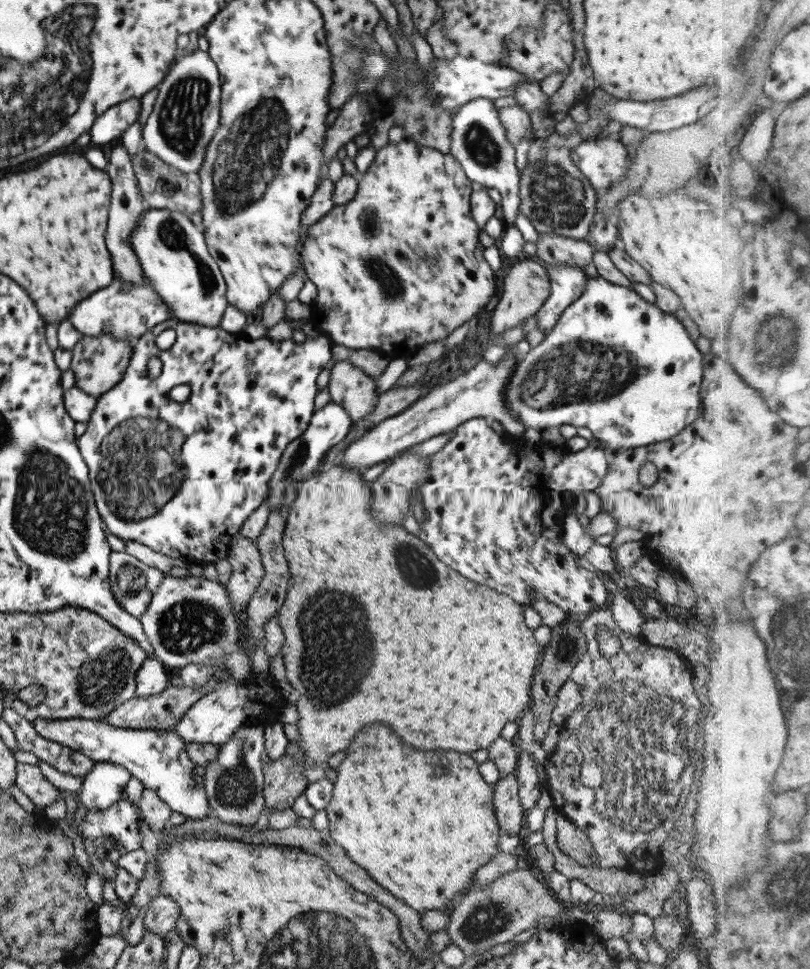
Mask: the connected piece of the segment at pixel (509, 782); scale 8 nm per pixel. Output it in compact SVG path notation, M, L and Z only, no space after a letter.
M509 773L492 786L493 815L497 825L509 834L524 834L525 811L517 795L516 774Z

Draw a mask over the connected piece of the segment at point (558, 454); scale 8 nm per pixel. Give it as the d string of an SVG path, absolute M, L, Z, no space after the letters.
M483 417L469 418L469 420L459 423L454 428L454 432L451 432L446 444L436 453L429 456L429 470L425 472L425 480L421 480L421 486L417 486L420 502L425 512L425 519L419 523L420 529L417 533L417 538L421 542L424 542L443 564L455 570L460 576L471 580L477 585L484 585L489 589L495 590L497 593L510 596L513 601L522 606L528 605L528 602L534 598L534 594L538 594L547 598L549 602L553 602L553 604L567 614L575 613L576 615L585 616L598 608L605 608L610 602L610 595L595 572L588 572L585 568L581 567L577 562L577 556L571 553L563 544L560 519L565 509L570 508L571 497L575 495L575 492L592 491L601 482L607 469L606 451L599 447L587 445L582 450L570 452L565 447L547 448L542 440L539 440L534 448L528 450L520 436L517 440L509 435L504 437L495 433L490 426L487 426Z

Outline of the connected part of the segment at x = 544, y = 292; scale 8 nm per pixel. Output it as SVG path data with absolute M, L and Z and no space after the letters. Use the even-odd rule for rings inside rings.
M519 257L503 278L503 289L491 316L489 333L501 334L507 328L521 324L537 312L543 301L547 299L547 295L549 295L549 280L543 264L533 258Z

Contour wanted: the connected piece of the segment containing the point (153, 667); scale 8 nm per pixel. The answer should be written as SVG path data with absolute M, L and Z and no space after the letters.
M147 657L137 669L134 681L134 696L148 697L169 686L169 674L159 660Z

